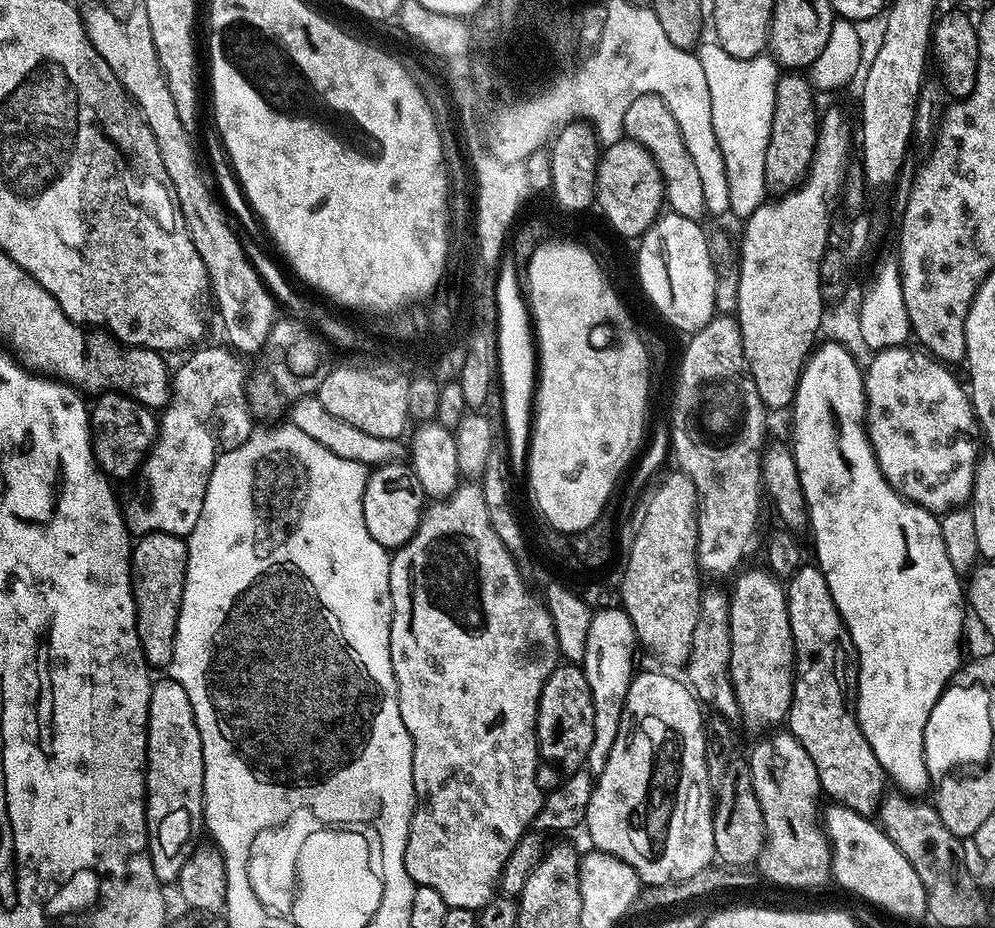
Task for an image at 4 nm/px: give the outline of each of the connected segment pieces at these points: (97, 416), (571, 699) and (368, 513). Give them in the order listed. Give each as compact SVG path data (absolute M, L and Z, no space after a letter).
M108 390L97 400L100 401L93 403L90 408L92 452L96 456L96 465L109 478L135 477L149 448L156 442L157 413L137 402L133 396L125 396L122 392Z
M564 662L556 667L546 678L538 702L536 719L536 746L541 761L549 760L564 770L576 770L587 761L590 754L590 742L594 742L594 702L590 698L590 686L584 677L583 667L572 662Z
M411 463L377 464L369 471L362 514L366 518L366 530L370 530L374 542L389 550L401 548L416 533L425 507L426 497Z

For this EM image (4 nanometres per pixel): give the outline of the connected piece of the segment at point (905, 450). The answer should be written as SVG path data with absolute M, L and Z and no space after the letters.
M899 346L882 348L869 362L864 372L864 395L868 398L866 427L872 449L882 474L907 500L913 500L930 512L937 514L945 510L964 506L972 499L972 482L978 459L976 440L972 437L972 424L977 423L972 409L972 397L965 385L956 381L949 365L919 347Z

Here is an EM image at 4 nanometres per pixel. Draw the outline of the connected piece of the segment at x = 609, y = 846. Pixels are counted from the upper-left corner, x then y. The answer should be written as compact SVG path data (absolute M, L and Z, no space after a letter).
M640 672L633 675L626 690L626 700L622 706L622 718L618 726L618 738L614 738L614 746L610 750L610 758L606 758L606 770L602 770L600 776L595 777L590 794L590 802L586 806L586 814L582 821L583 827L588 827L588 836L592 839L591 847L597 852L614 854L614 858L622 858L626 866L633 868L645 885L668 885L682 883L686 879L694 877L704 869L711 869L716 859L716 847L714 846L714 822L712 821L712 809L714 807L714 788L708 778L706 770L706 738L704 737L705 713L702 705L696 699L696 693L688 687L683 679L675 680L664 672Z

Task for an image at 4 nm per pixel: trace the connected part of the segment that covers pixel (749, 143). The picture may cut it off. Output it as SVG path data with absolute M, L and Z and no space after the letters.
M701 41L696 48L699 66L710 91L710 114L714 134L721 147L729 182L731 215L745 220L764 203L768 192L765 182L766 146L773 126L774 103L780 68L771 55L761 54L750 59L734 58L715 41Z

